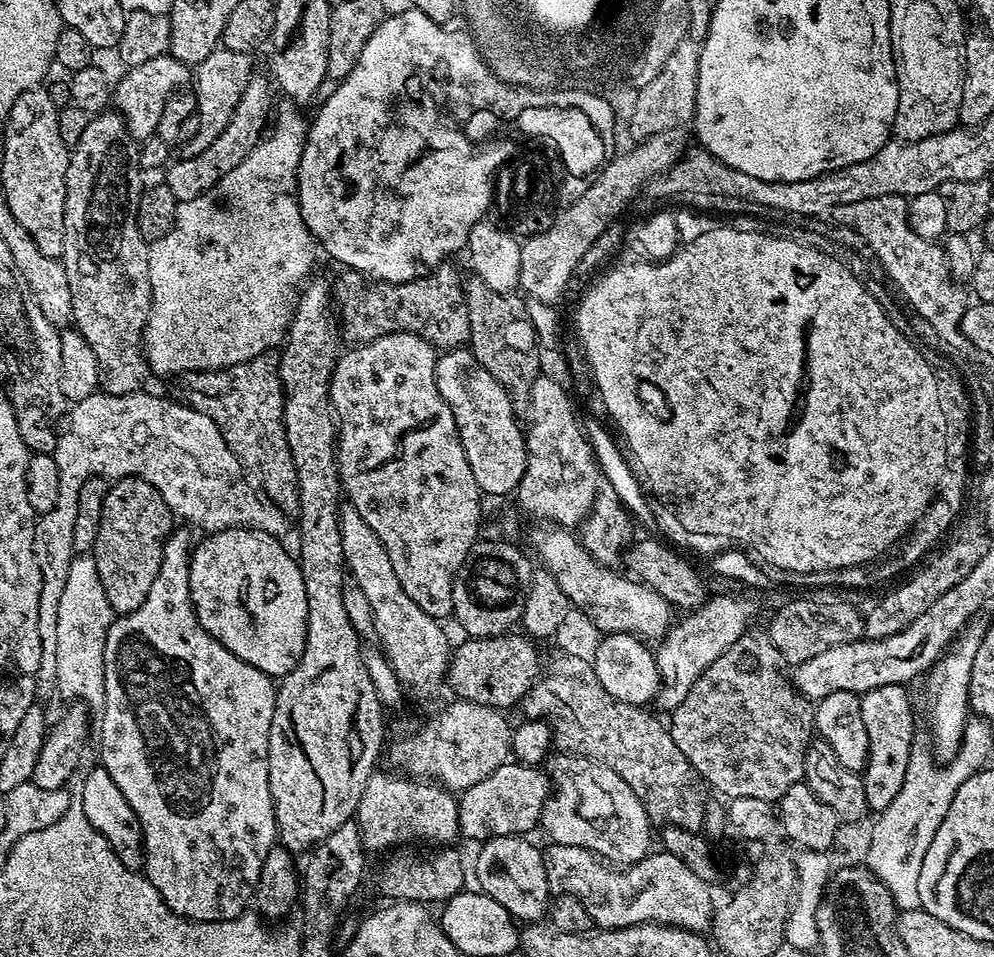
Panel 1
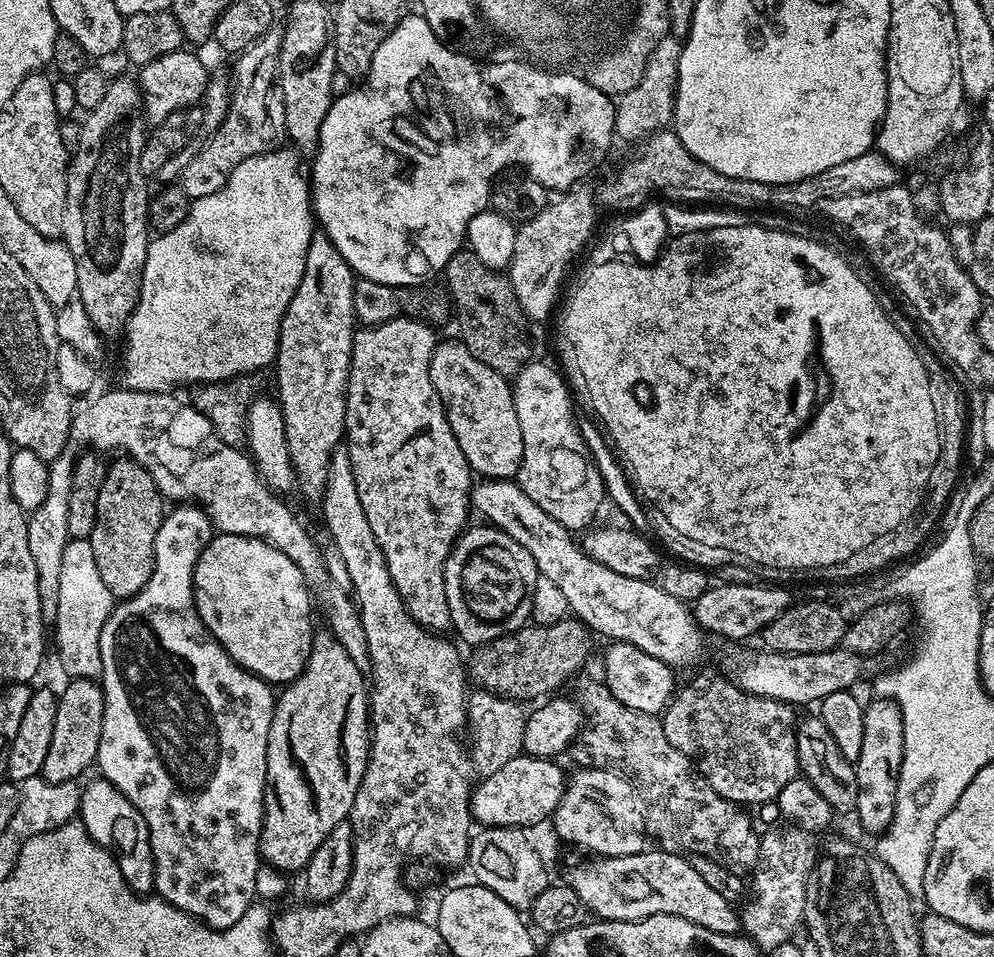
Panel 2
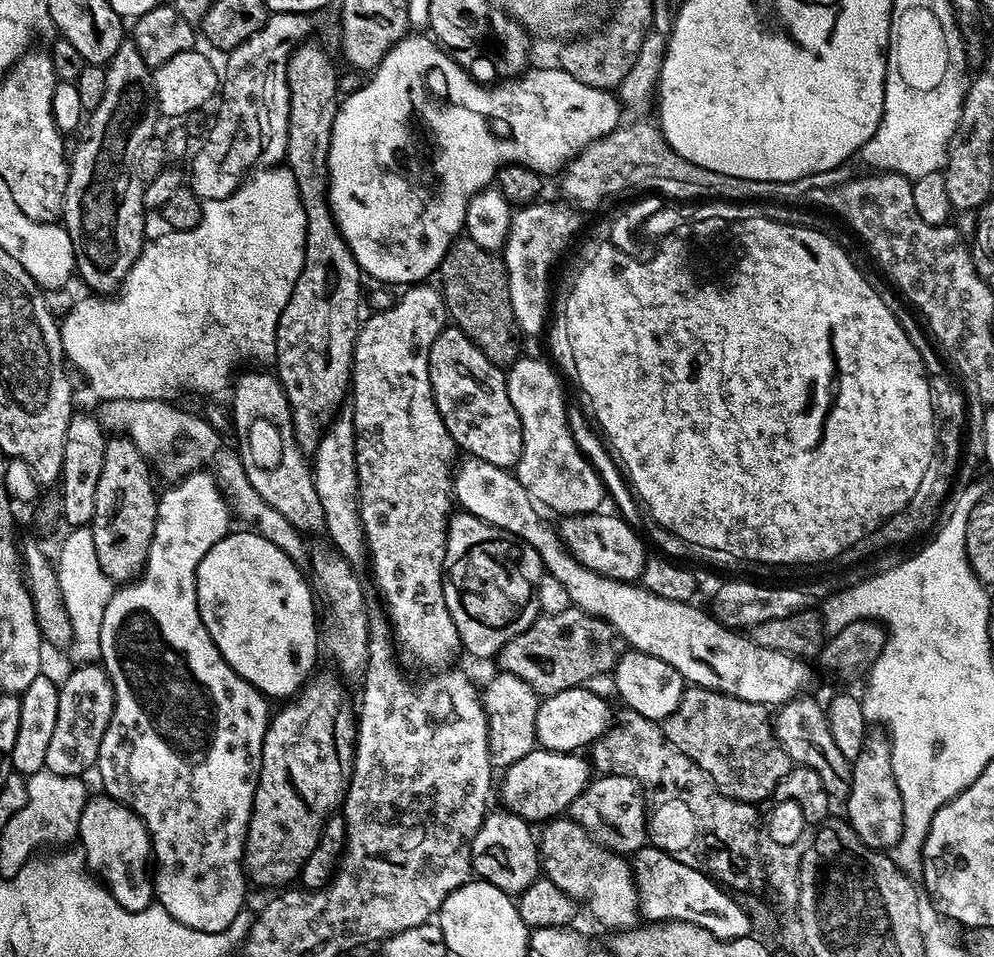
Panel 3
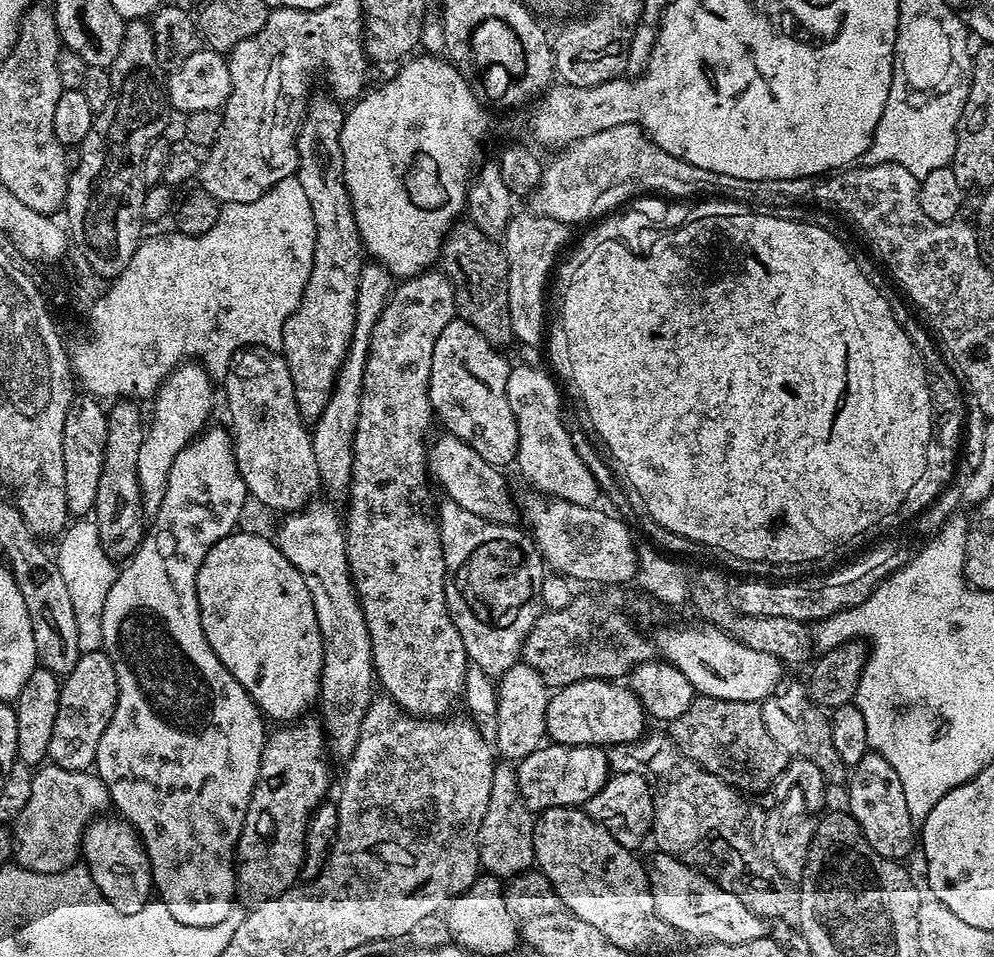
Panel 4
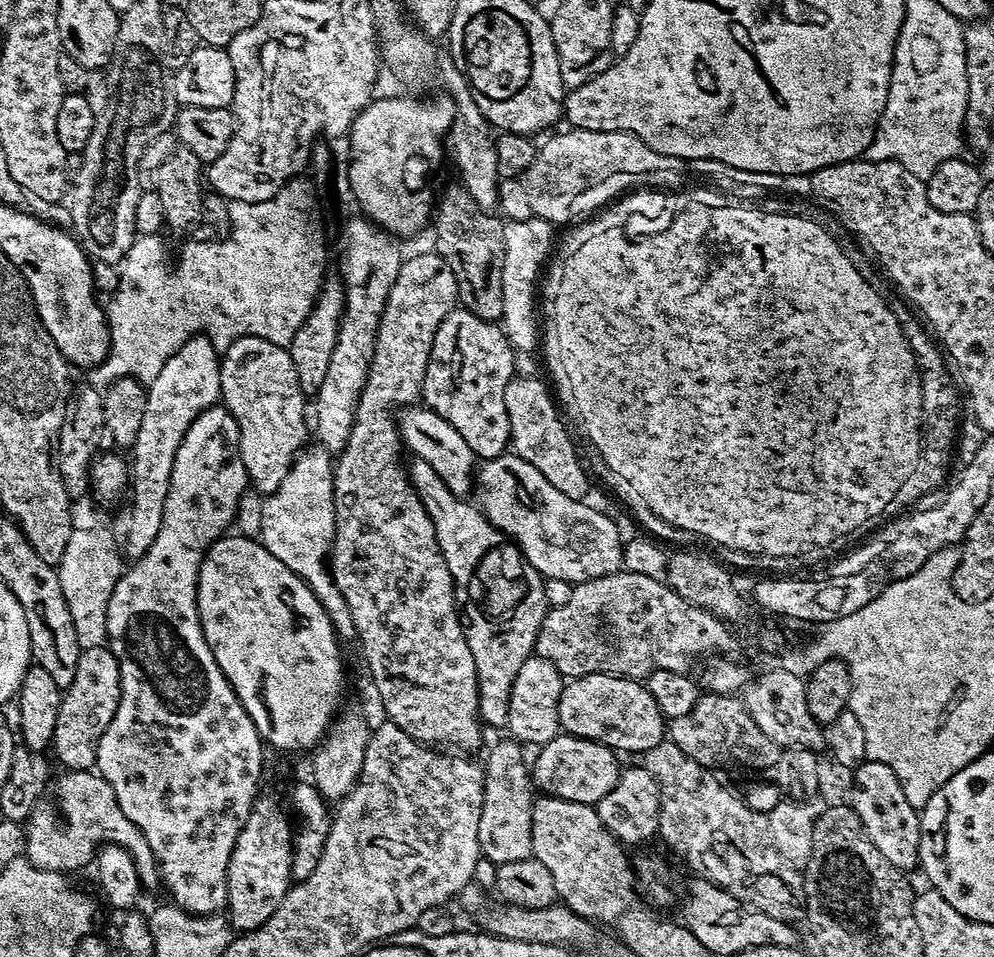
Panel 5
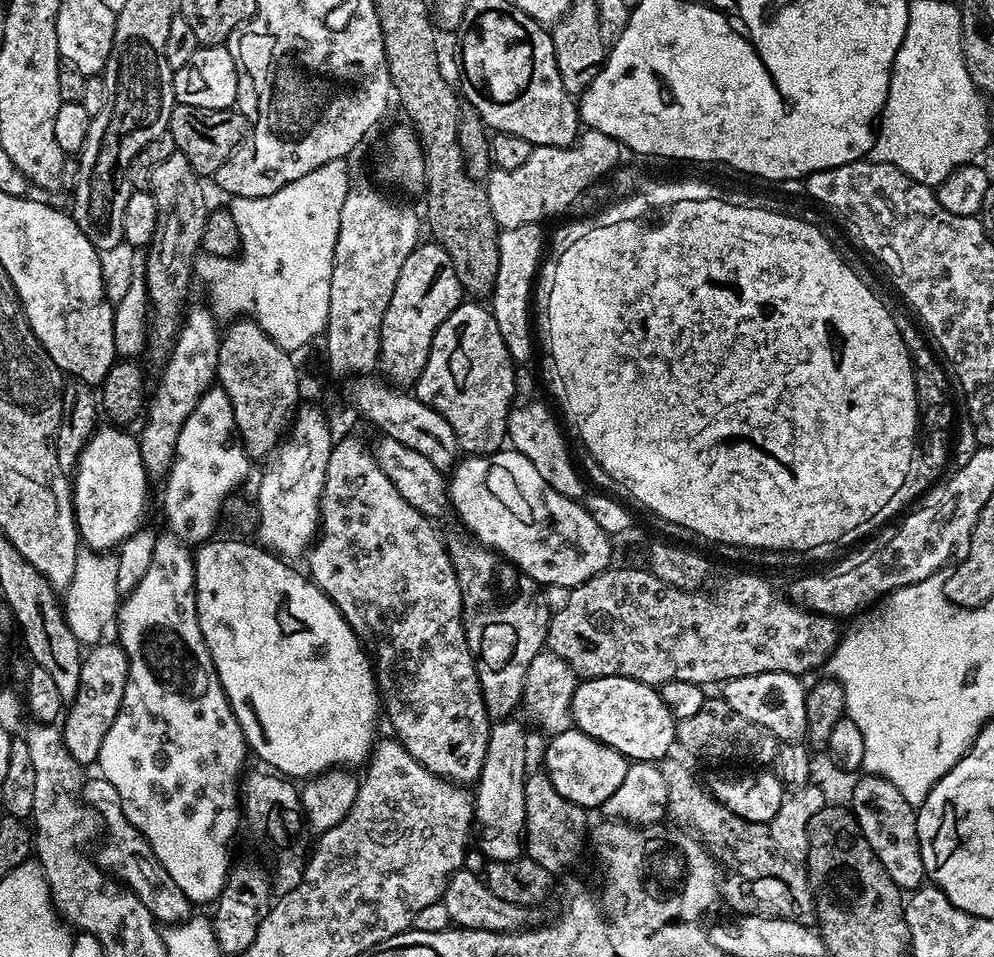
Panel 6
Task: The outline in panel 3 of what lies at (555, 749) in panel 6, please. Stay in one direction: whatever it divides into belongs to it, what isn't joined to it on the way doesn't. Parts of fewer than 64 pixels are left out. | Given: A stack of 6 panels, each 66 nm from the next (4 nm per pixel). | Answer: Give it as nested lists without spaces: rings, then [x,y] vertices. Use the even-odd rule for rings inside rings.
[[[536,747],[526,758],[518,758],[518,762],[503,769],[504,777],[498,780],[498,800],[500,796],[507,811],[529,822],[547,822],[567,813],[590,779],[589,761],[582,757],[574,752],[551,752]]]

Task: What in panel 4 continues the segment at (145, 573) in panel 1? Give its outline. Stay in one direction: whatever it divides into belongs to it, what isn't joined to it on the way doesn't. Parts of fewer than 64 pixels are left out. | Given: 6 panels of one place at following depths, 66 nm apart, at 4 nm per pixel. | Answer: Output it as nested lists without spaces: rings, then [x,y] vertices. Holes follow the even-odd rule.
[[[120,398],[107,409],[108,433],[106,434],[106,454],[102,466],[102,478],[98,482],[98,498],[94,509],[94,523],[106,554],[113,558],[131,557],[145,538],[146,517],[140,505],[138,490],[138,454],[146,431],[145,417],[140,417],[140,408],[135,399]]]

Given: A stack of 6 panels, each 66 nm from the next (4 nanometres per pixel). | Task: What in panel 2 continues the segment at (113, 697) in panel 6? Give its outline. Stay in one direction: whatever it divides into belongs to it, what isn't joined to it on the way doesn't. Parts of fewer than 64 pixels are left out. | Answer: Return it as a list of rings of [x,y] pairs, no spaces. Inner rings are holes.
[[[72,678],[67,681],[64,693],[59,693],[54,718],[54,734],[50,738],[50,750],[46,762],[42,762],[40,775],[46,782],[79,781],[80,775],[96,763],[98,742],[102,738],[104,717],[104,689],[96,680]]]

